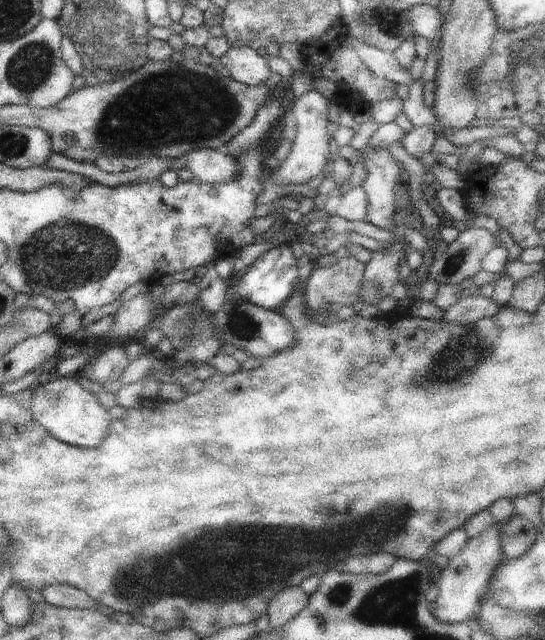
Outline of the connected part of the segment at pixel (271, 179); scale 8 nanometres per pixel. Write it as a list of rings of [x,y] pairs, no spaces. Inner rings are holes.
[[[315,89],[307,94],[295,98],[295,104],[291,108],[293,116],[298,119],[297,135],[292,142],[289,156],[281,162],[279,168],[270,169],[269,174],[265,174],[265,183],[275,184],[275,186],[285,186],[285,184],[309,184],[316,176],[325,170],[328,160],[331,159],[329,152],[332,136],[327,129],[329,122],[328,105],[330,100],[319,94]]]

